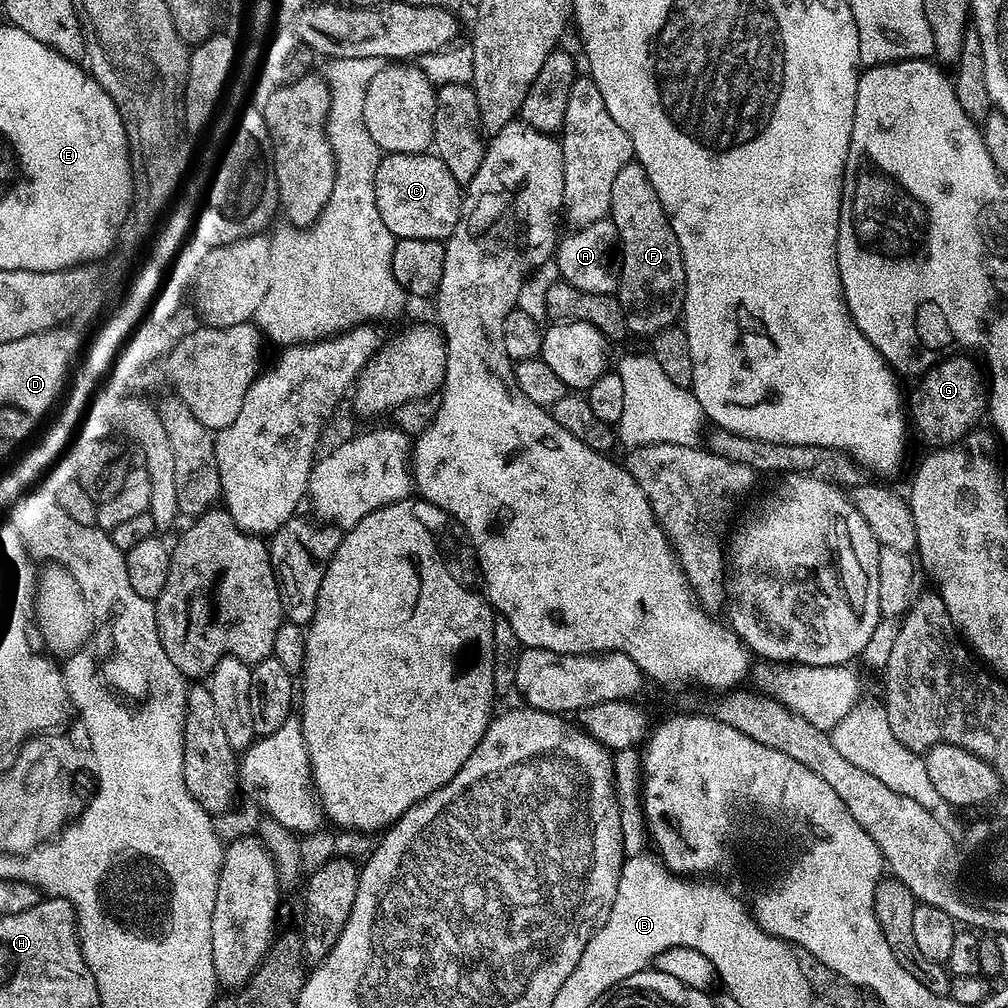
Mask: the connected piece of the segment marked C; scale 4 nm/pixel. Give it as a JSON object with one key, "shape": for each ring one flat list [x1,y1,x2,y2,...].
{"shape":[[389,153,377,169,376,205,396,239,445,241,464,216,462,185,435,153]]}

